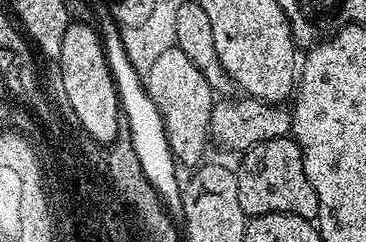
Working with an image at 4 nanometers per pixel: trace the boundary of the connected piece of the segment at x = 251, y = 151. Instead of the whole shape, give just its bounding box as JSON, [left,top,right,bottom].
[235,137,318,219]

